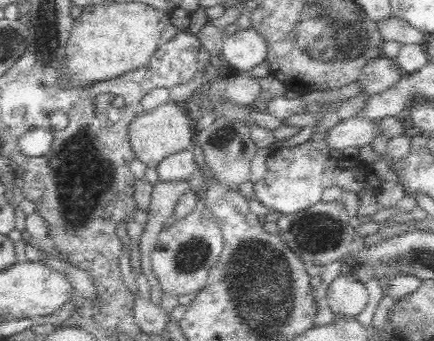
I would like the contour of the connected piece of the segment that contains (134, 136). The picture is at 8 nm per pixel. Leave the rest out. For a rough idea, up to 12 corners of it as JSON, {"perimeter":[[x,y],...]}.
{"perimeter":[[171,101],[131,121],[132,152],[156,168],[195,139]]}

